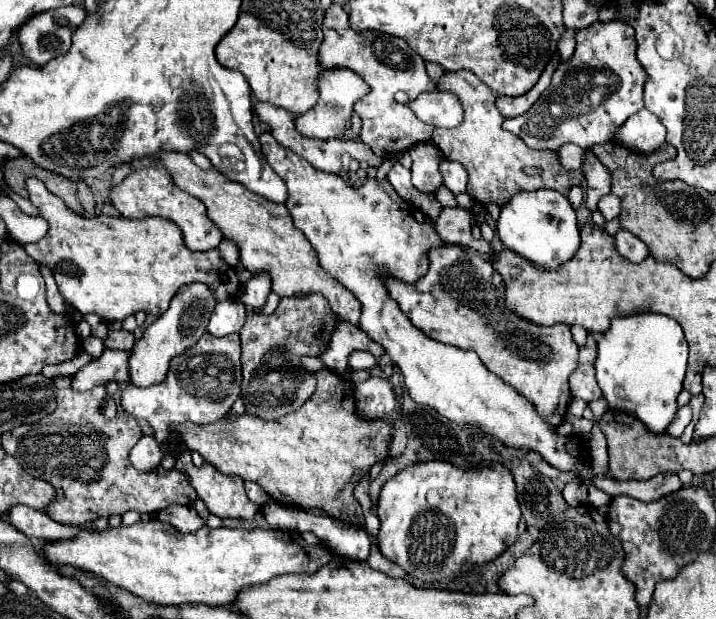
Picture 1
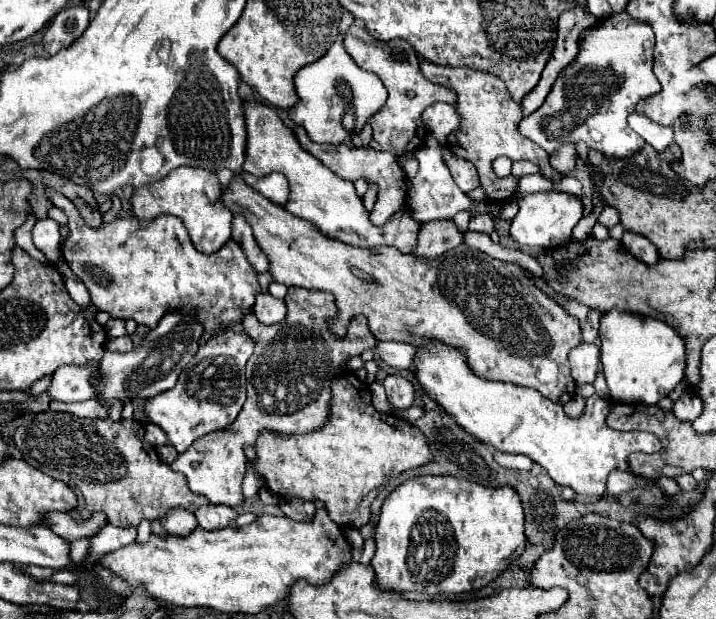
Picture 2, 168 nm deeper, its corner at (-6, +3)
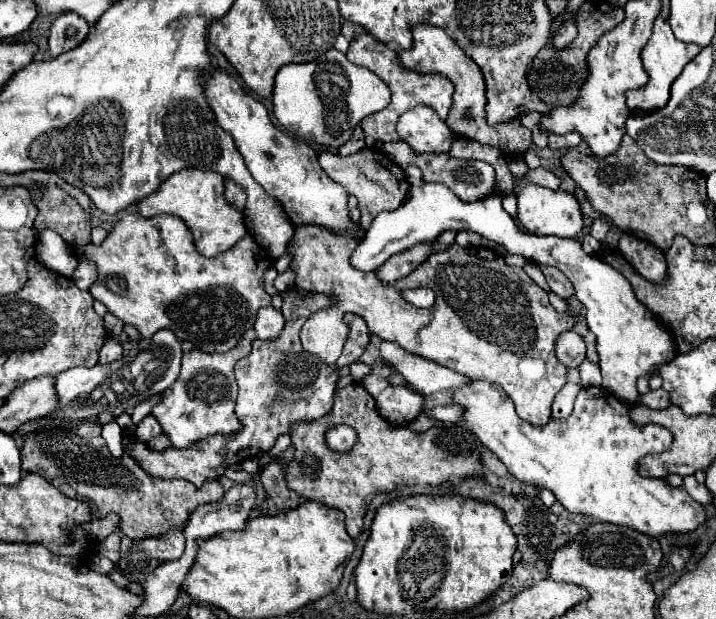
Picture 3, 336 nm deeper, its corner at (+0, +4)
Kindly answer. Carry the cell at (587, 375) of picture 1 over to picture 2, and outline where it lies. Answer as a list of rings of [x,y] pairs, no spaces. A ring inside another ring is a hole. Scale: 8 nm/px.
[[[581,343],[569,353],[571,373],[577,385],[593,383],[599,371],[599,347],[593,343]]]

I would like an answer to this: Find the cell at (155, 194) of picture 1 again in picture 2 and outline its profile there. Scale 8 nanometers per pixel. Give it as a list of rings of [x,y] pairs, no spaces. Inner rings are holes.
[[[179,167],[171,171],[165,179],[135,189],[131,207],[135,217],[139,219],[155,219],[161,213],[171,213],[175,217],[181,217],[195,249],[201,253],[215,253],[231,239],[231,221],[233,221],[233,213],[223,205],[221,193],[223,189],[215,173],[207,169]]]

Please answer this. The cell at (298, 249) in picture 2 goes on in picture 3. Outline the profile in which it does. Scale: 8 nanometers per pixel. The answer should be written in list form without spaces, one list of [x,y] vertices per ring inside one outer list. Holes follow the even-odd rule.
[[[315,224],[295,226],[293,238],[289,240],[289,246],[287,246],[287,254],[291,256],[291,270],[295,272],[295,284],[303,290],[321,292],[331,300],[329,308],[323,308],[311,314],[301,328],[301,344],[307,352],[317,354],[327,364],[335,364],[342,354],[348,336],[348,326],[344,322],[343,314],[353,312],[353,314],[359,314],[367,322],[369,332],[379,336],[381,340],[397,342],[405,350],[417,356],[423,356],[427,360],[433,360],[441,366],[447,366],[471,380],[495,382],[515,402],[517,414],[521,418],[529,420],[535,426],[549,422],[553,398],[565,386],[565,376],[567,376],[567,368],[559,364],[555,356],[555,342],[563,332],[573,330],[575,318],[571,314],[559,314],[551,306],[547,292],[539,288],[525,274],[523,268],[509,266],[503,256],[495,254],[485,246],[463,248],[459,244],[451,244],[451,248],[431,254],[409,276],[385,286],[385,282],[381,282],[375,272],[361,272],[355,266],[351,266],[349,260],[355,248],[357,248],[357,240],[351,236],[335,234]],[[415,286],[431,288],[437,294],[437,302],[431,308],[415,308],[407,304],[399,296],[399,292],[403,288],[415,288]]]

